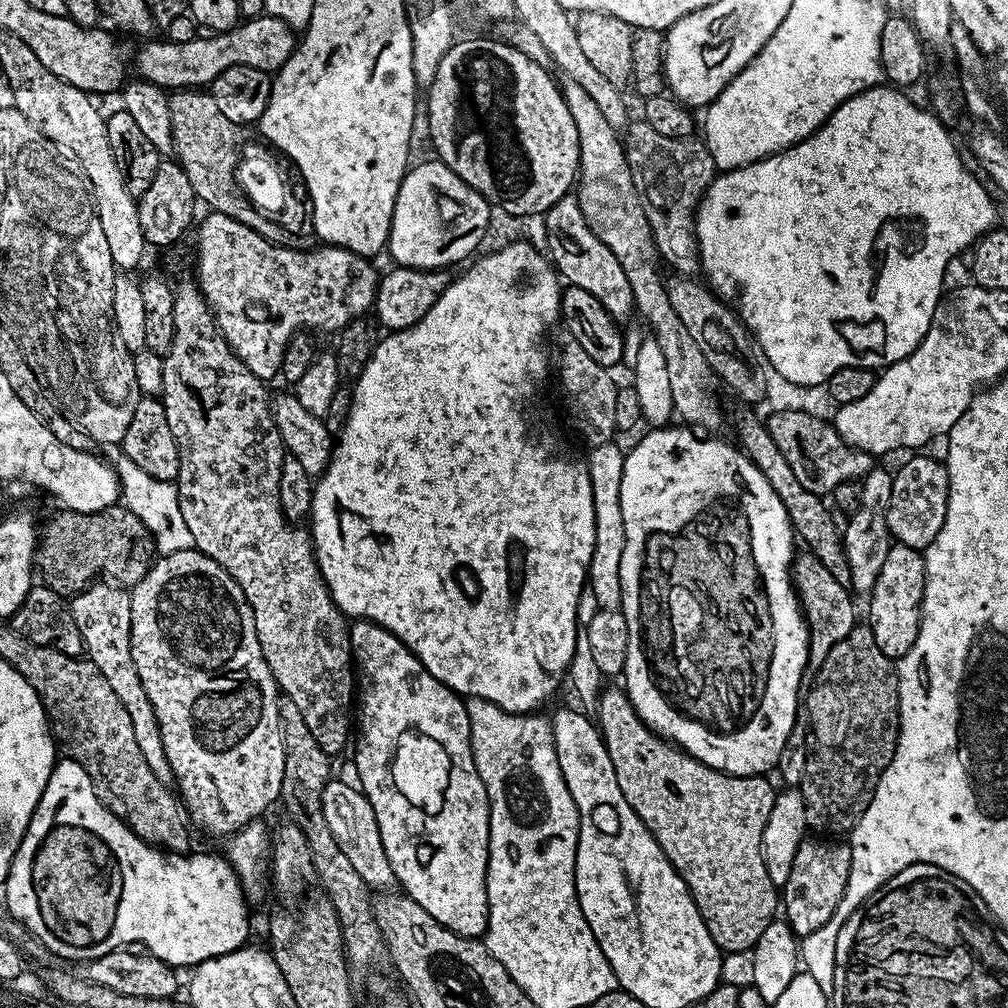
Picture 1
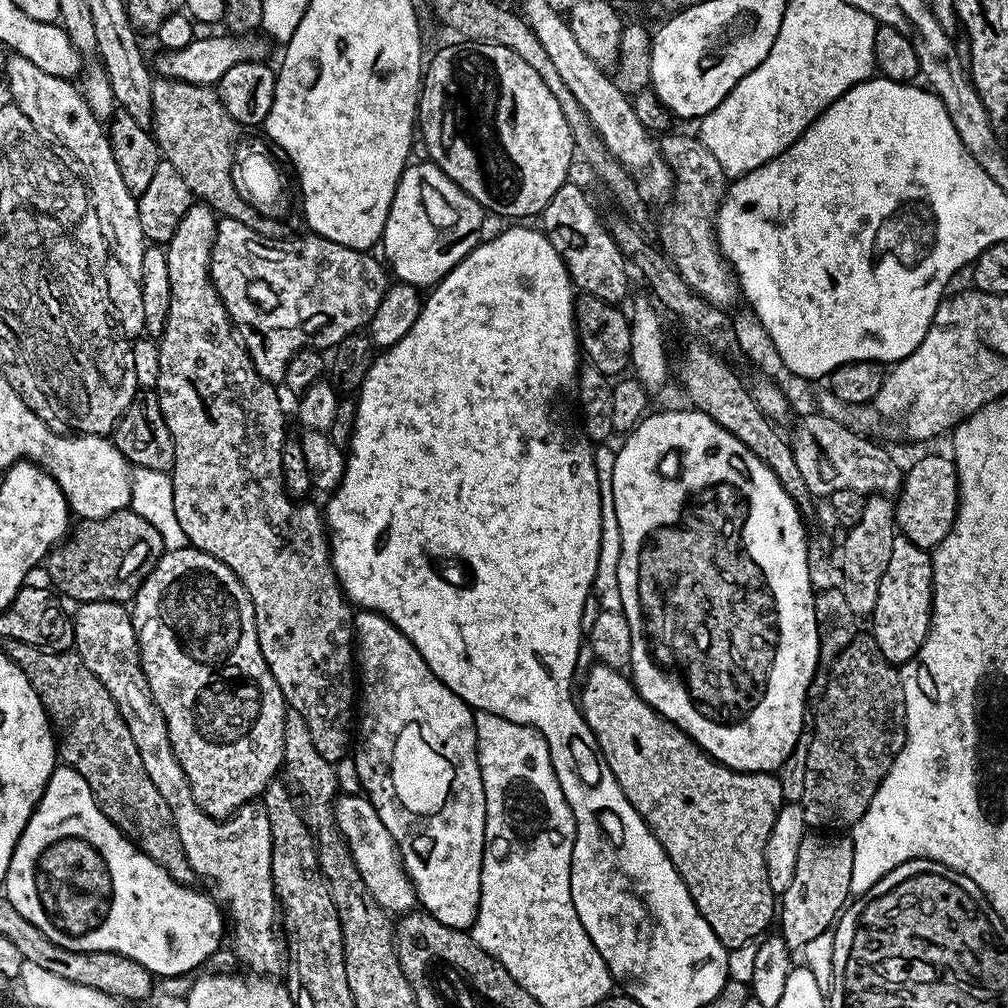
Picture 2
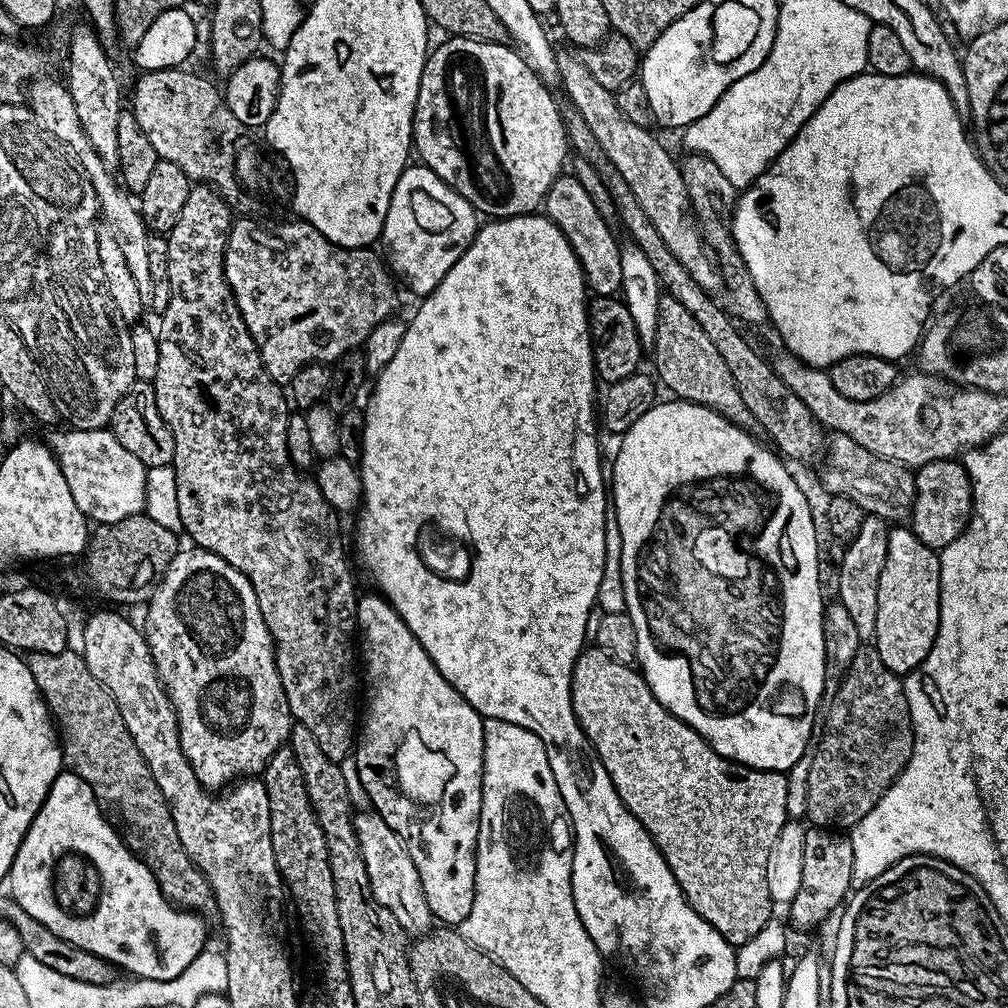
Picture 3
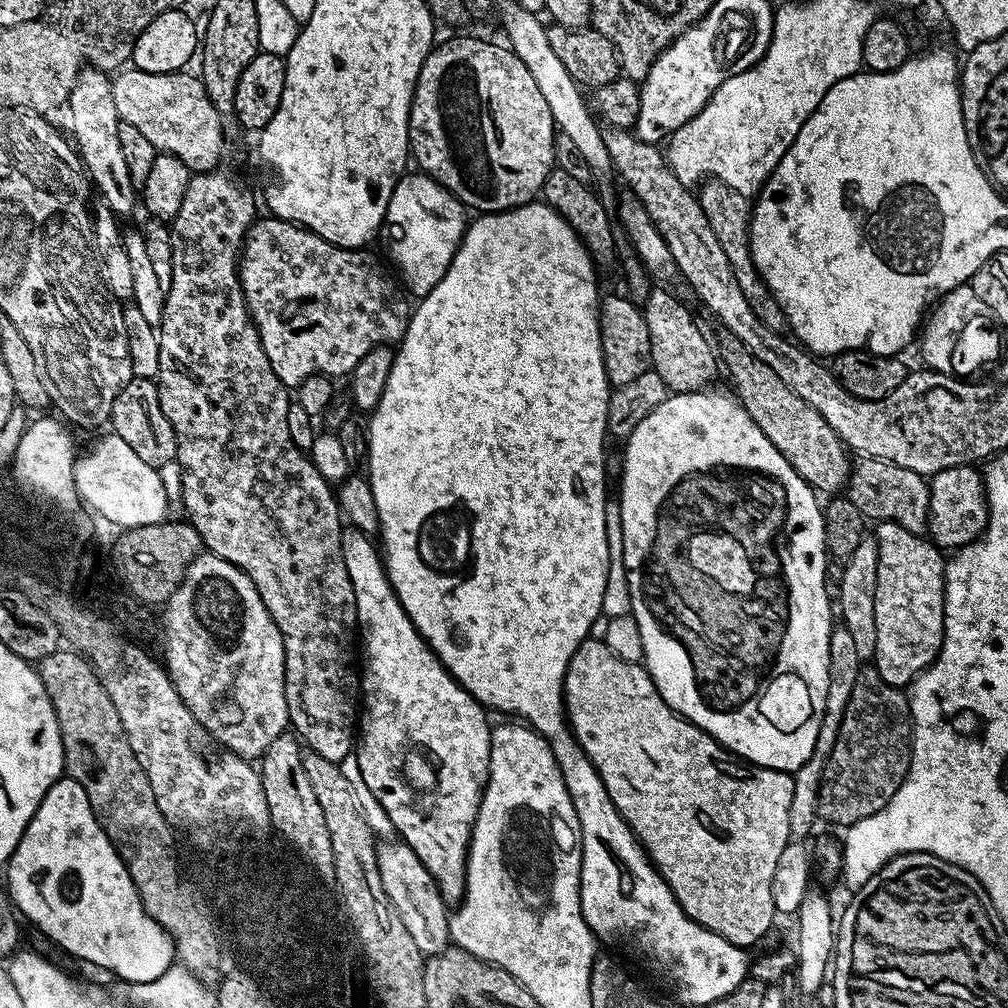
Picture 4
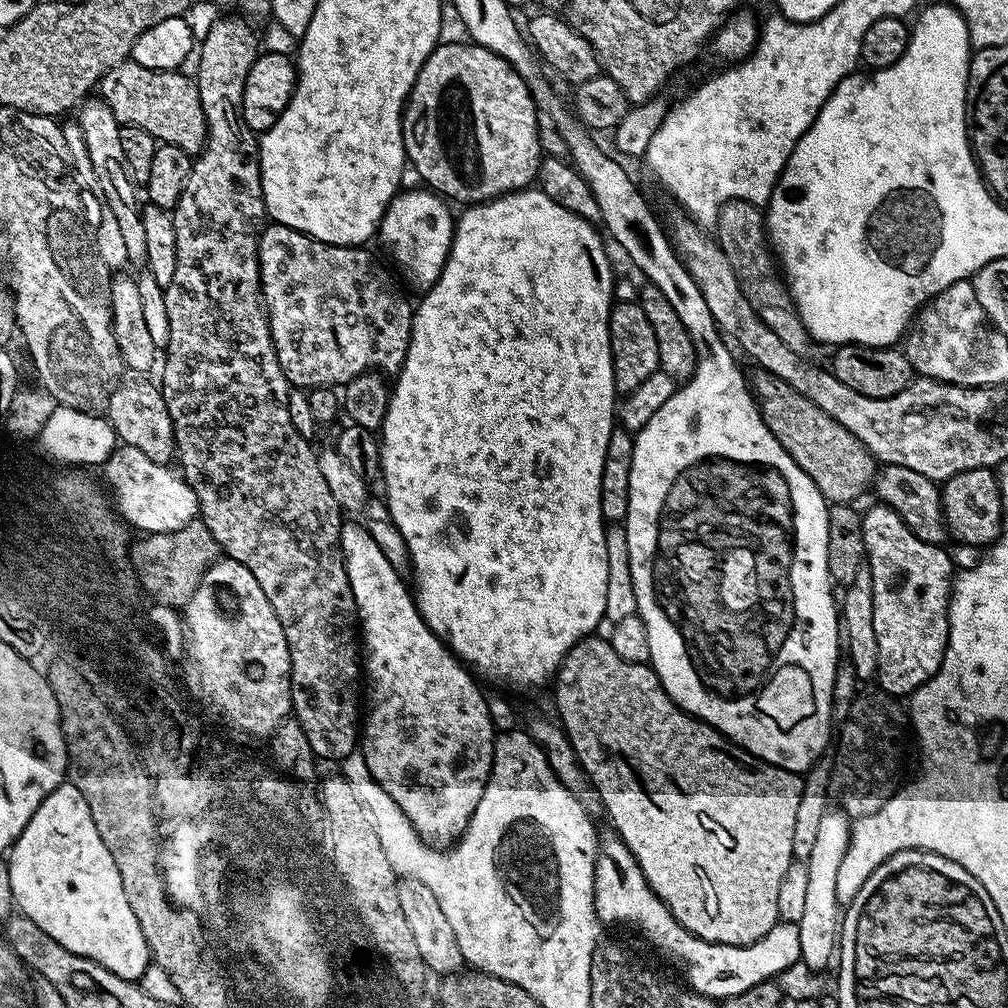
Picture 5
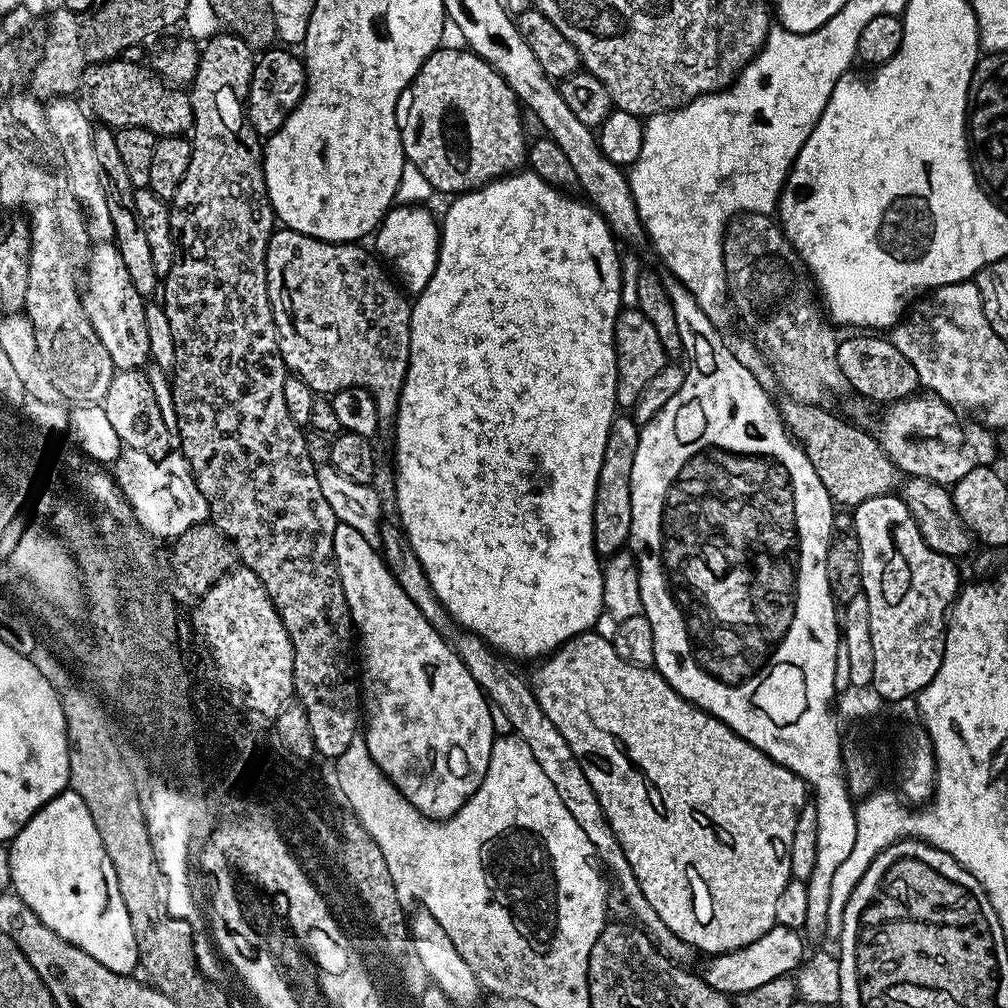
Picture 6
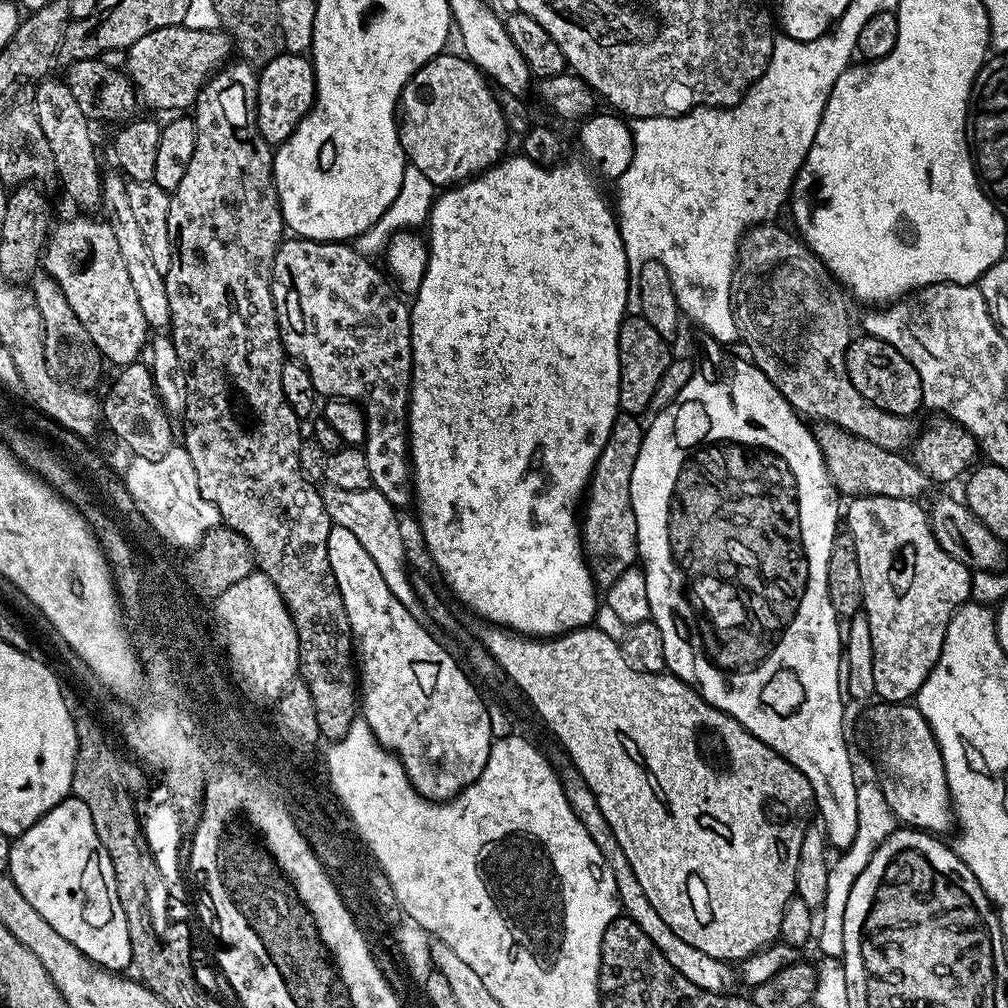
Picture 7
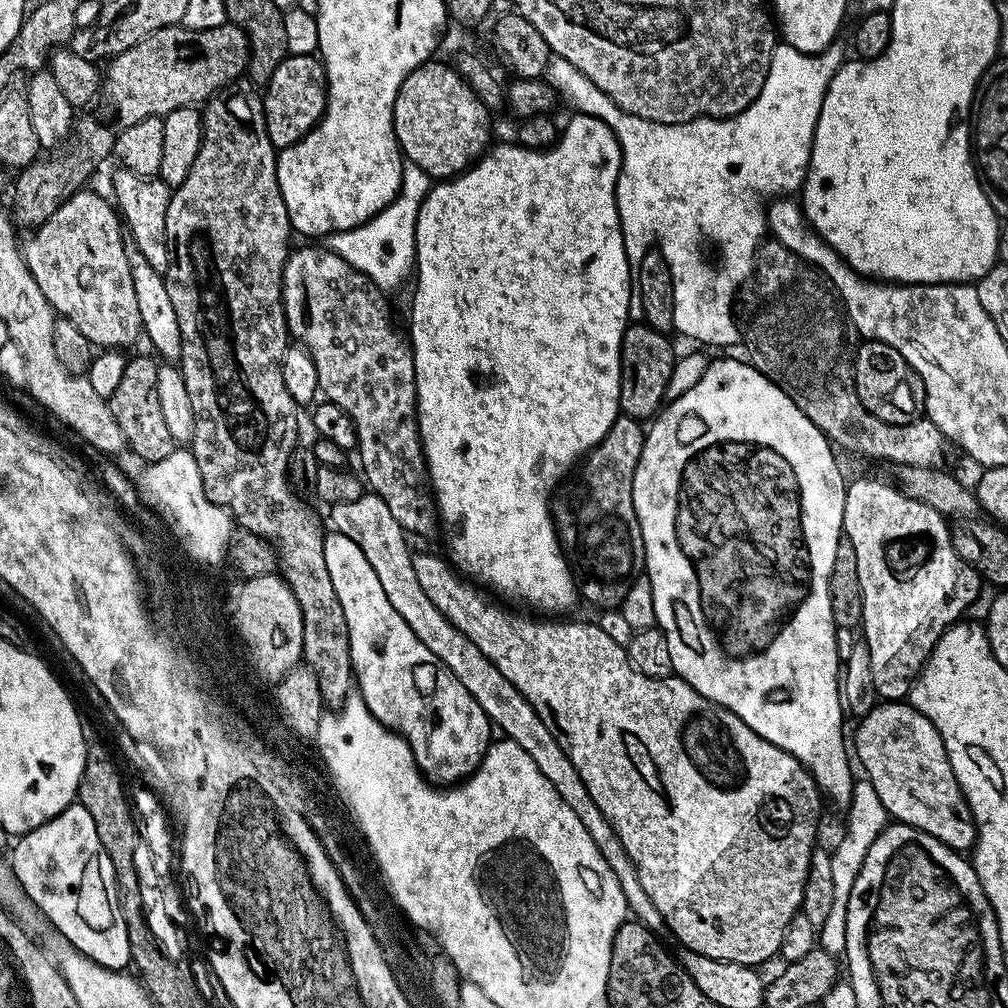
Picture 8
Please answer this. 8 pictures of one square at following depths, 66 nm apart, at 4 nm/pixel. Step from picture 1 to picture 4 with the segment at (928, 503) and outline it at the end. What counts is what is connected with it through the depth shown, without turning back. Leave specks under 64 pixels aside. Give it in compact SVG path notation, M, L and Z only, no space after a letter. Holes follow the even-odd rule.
M959 464L946 470L938 470L938 474L934 474L928 480L928 489L930 510L927 535L937 548L959 550L983 537L984 528L988 524L988 499L979 467Z

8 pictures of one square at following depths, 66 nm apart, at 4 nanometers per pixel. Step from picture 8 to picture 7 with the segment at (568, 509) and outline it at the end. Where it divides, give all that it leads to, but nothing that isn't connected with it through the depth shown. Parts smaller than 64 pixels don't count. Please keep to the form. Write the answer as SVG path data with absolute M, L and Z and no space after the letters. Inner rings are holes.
M619 413L611 427L610 438L603 447L595 470L589 480L589 487L582 510L581 547L584 549L585 560L594 578L598 574L596 566L608 566L608 516L628 516L628 562L622 569L633 567L637 561L637 520L630 502L630 474L634 474L634 462L638 462L638 450L642 450L644 441L643 423L628 413Z

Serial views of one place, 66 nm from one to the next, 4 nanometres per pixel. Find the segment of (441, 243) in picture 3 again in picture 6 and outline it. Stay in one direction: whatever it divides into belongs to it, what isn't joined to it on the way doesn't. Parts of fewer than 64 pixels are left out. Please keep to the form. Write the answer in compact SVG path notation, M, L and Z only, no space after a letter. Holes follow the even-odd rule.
M424 206L393 207L374 233L375 251L382 257L385 265L391 268L392 264L393 273L400 272L399 283L412 294L419 294L428 285L440 253L440 225L437 217L432 217L426 209Z

